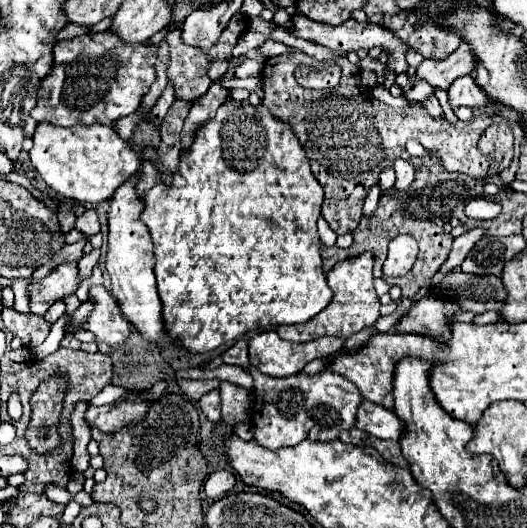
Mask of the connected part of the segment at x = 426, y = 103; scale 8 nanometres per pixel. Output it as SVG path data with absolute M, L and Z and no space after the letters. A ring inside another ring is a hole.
M431 94L427 100L423 100L423 102L419 102L419 106L423 106L433 118L439 118L439 116L443 116L443 110L441 110L441 106L439 106L439 100L435 98L435 94Z

